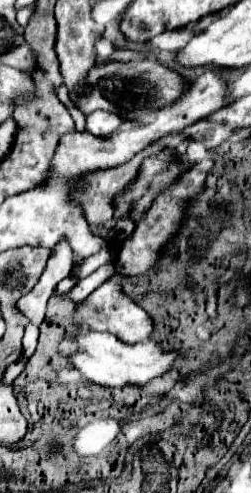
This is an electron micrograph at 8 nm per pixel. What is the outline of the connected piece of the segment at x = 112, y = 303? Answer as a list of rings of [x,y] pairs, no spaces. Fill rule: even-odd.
[[[109,281],[103,283],[99,289],[95,289],[75,311],[75,325],[87,325],[93,331],[105,331],[115,335],[125,343],[139,343],[149,337],[153,323],[149,321],[149,315],[133,303],[131,297],[127,297],[121,289],[121,281]]]

